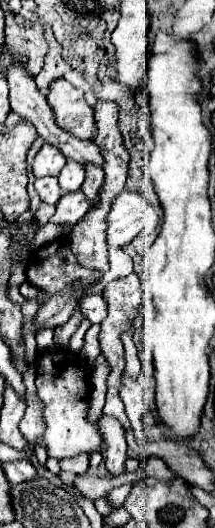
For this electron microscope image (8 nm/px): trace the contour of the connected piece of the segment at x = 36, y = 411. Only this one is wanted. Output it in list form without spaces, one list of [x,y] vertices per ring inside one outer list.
[[[33,365],[27,367],[27,371],[23,373],[23,383],[25,383],[25,415],[19,423],[19,429],[23,433],[23,437],[29,441],[29,443],[43,443],[41,435],[43,435],[43,429],[45,429],[45,423],[43,423],[43,403],[39,401],[37,397],[37,387],[35,387],[35,377],[37,377],[37,371]]]

